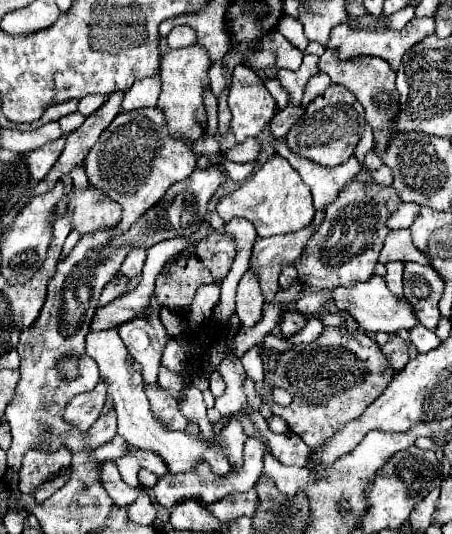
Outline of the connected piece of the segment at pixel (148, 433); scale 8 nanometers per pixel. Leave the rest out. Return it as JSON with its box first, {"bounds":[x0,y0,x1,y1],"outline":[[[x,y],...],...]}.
{"bounds":[87,326,231,474],"outline":[[[117,326],[113,330],[105,332],[89,332],[87,334],[87,356],[90,356],[99,366],[99,376],[103,382],[107,382],[107,396],[113,400],[117,418],[119,418],[119,434],[135,448],[141,450],[151,450],[163,456],[167,462],[167,468],[177,474],[177,472],[189,472],[199,458],[205,458],[215,474],[227,474],[231,472],[231,466],[225,458],[225,454],[213,446],[207,444],[203,438],[191,438],[185,432],[175,432],[175,430],[165,430],[163,424],[159,424],[149,408],[149,400],[143,390],[143,380],[139,380],[139,372],[133,370],[133,362],[129,358],[127,348],[123,346],[123,340],[119,338]]]}

